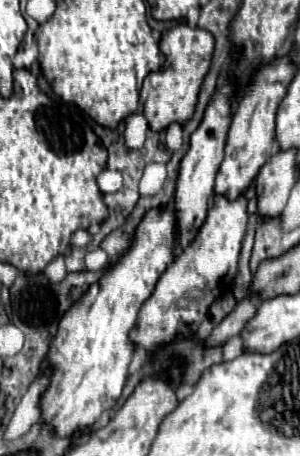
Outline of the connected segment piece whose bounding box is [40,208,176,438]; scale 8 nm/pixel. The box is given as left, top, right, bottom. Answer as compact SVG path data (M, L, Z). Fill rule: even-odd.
M172 208L150 210L140 222L130 250L60 320L58 334L46 354L52 368L50 386L40 396L40 422L48 422L58 438L70 438L78 430L92 428L104 408L120 398L134 354L128 334L136 326L142 304L152 296L160 274L174 262L174 230Z

